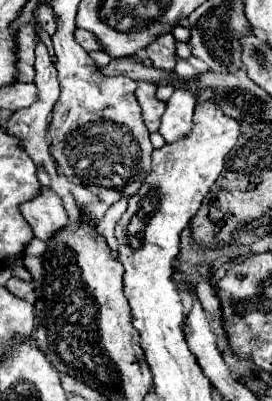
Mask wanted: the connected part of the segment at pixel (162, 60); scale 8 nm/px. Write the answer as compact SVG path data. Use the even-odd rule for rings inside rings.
M162 34L160 38L154 38L148 46L146 46L146 54L148 58L154 62L156 68L172 72L176 66L176 52L174 52L176 40L172 34Z

